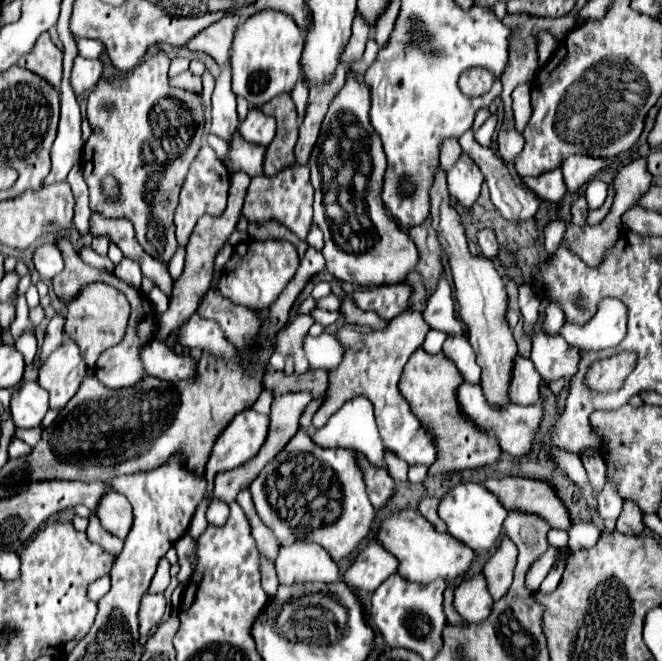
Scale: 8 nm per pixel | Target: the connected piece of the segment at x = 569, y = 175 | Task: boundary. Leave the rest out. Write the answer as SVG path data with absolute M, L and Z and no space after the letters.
M572 155L562 163L562 175L570 193L576 193L584 183L588 183L598 171L608 167L606 159L588 157L588 155Z

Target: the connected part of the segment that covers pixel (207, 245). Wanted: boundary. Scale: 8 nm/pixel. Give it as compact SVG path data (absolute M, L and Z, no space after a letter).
M236 171L232 175L232 181L230 181L230 195L228 195L228 207L224 211L222 217L218 219L210 219L210 217L202 217L196 225L196 229L192 231L190 235L190 241L186 245L186 267L184 267L184 273L182 277L174 283L174 291L172 291L172 297L170 297L170 307L166 313L158 315L158 331L156 331L156 339L166 339L168 333L176 327L180 327L182 323L186 323L186 319L198 309L198 303L202 299L202 295L206 295L208 287L210 287L210 281L212 281L212 273L214 273L214 259L218 255L218 251L224 247L224 243L228 241L228 237L232 235L232 231L236 229L236 221L240 217L240 207L244 203L244 197L246 197L246 189L250 185L250 177L242 171Z

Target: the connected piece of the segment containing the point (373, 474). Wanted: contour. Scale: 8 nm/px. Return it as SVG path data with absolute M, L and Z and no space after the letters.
M360 455L360 459L362 459L362 469L364 469L364 481L366 481L368 497L370 497L372 505L376 509L382 509L382 507L386 507L386 503L396 493L394 479L390 479L386 469L378 469L372 463L368 463L368 459L364 455Z

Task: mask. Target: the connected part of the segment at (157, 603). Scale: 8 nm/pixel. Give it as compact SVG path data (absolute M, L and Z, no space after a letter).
M158 593L158 595L144 595L140 611L138 611L140 633L146 635L150 629L154 629L162 621L164 611L166 611L166 599L164 599L162 593Z

